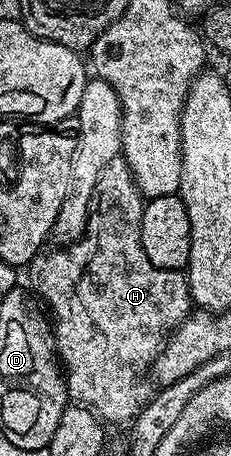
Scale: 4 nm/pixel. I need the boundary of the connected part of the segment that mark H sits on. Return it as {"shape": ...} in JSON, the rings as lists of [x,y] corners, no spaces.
{"shape":[[[122,155],[113,158],[97,178],[83,235],[70,246],[56,247],[52,256],[40,255],[33,264],[34,291],[40,301],[51,303],[55,346],[60,361],[65,365],[68,397],[75,399],[76,396],[80,405],[90,408],[108,425],[126,425],[134,421],[151,401],[153,388],[149,383],[149,373],[168,336],[187,319],[193,308],[186,275],[174,268],[153,266],[153,262],[149,262],[149,254],[145,254],[145,246],[141,246],[144,203],[145,197],[135,184],[126,160]]]}

